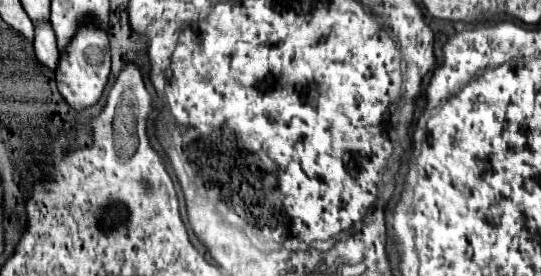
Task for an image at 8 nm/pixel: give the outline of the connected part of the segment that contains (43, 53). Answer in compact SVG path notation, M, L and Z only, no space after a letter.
M37 21L35 23L35 55L37 59L55 69L57 59L59 59L59 49L57 49L57 37L53 33L53 25L49 25L49 21Z

